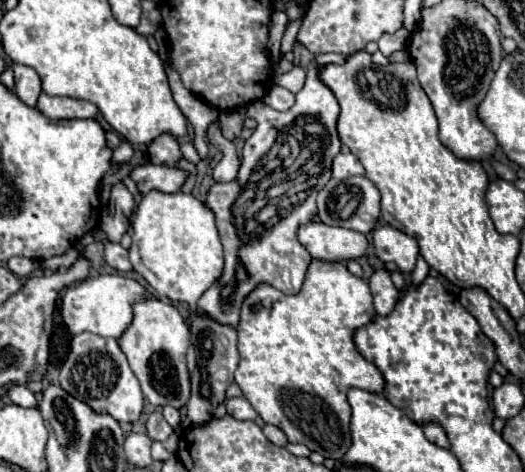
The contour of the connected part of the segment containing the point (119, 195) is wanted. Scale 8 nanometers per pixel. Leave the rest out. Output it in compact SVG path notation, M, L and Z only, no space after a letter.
M115 184L109 198L109 216L101 220L101 230L107 234L111 242L119 242L121 236L127 232L133 208L133 194L123 184Z

